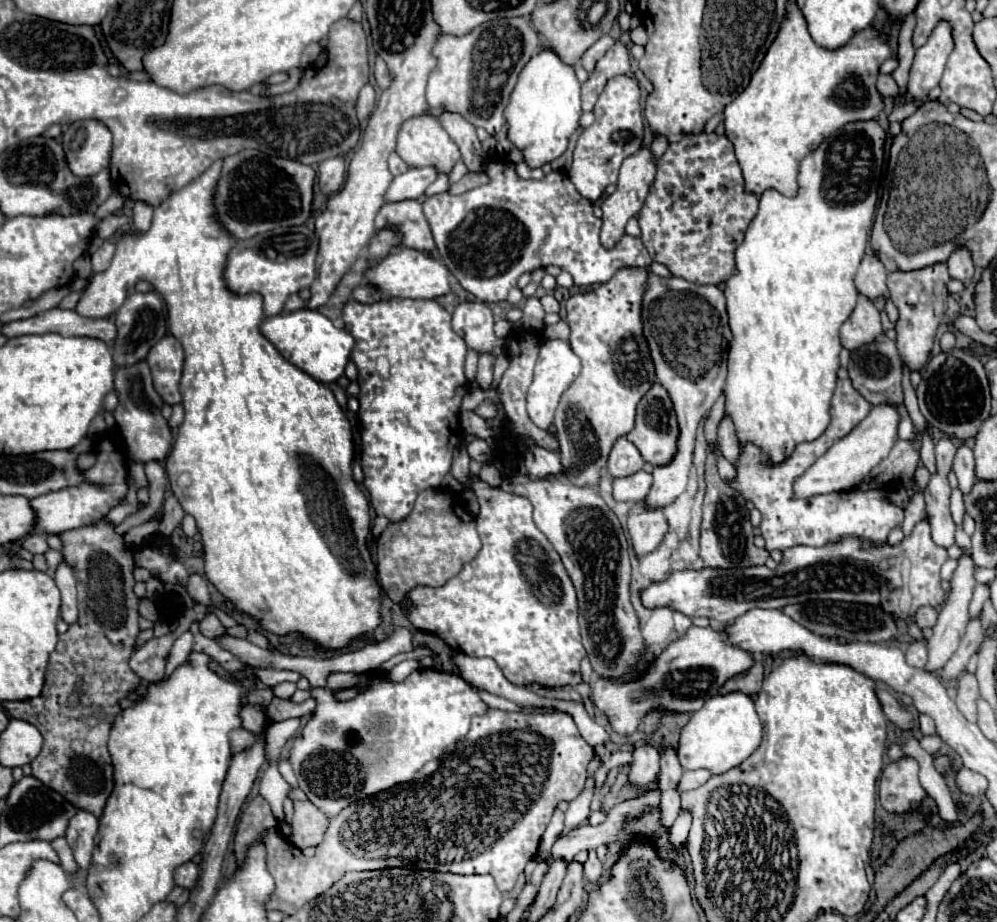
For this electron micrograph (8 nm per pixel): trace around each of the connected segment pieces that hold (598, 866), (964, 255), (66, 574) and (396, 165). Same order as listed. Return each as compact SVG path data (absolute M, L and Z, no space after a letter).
M591 851L589 853L589 859L585 861L585 879L591 881L591 883L599 883L601 873L603 873L603 863L595 855L595 851Z
M959 247L959 249L955 249L955 253L951 253L947 267L949 267L951 279L961 281L965 287L971 285L971 281L973 281L973 261L971 261L971 253L965 247Z
M61 561L57 567L55 583L61 591L61 617L71 625L77 621L77 581L75 571L65 561Z
M391 153L391 157L389 157L389 171L393 173L393 175L399 175L399 173L405 173L409 167L407 167L407 163L397 155L397 153Z

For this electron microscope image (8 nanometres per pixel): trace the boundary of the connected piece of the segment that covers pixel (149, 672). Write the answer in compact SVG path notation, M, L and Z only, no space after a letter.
M165 635L159 639L149 639L143 647L135 649L131 655L131 669L143 679L143 681L159 681L165 673L165 659L171 651L175 637Z

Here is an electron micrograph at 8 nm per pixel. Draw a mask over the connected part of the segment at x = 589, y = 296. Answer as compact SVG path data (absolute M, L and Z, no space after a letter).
M619 269L611 281L599 285L595 291L589 291L585 295L573 295L567 299L567 323L571 327L569 345L573 353L581 359L583 371L579 377L571 383L571 387L563 393L561 403L555 411L555 435L559 441L559 459L563 461L563 473L561 477L575 487L585 485L597 485L601 479L601 471L607 465L609 451L613 443L627 435L633 429L635 423L635 407L641 401L641 397L651 389L651 385L657 381L653 361L649 355L647 341L641 333L641 295L645 291L649 269Z

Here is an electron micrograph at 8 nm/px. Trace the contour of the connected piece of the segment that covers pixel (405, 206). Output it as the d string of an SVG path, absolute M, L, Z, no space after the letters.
M399 201L385 203L375 219L375 229L395 229L401 237L401 245L409 249L419 249L421 253L435 253L435 241L431 229L421 211L419 201Z

